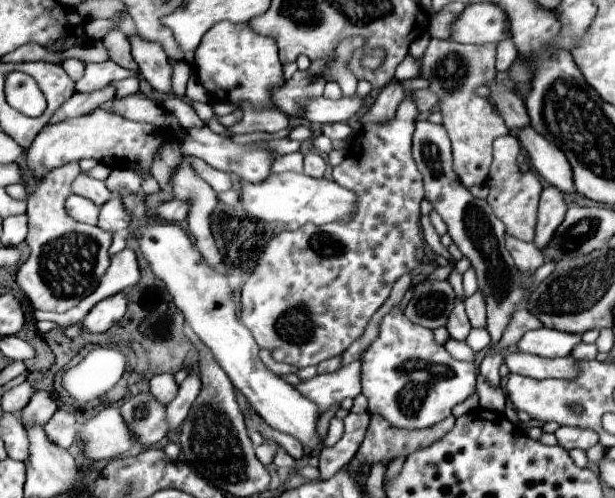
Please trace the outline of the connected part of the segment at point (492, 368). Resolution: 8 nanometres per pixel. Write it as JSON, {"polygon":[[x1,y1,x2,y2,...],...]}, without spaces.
{"polygon":[[496,353,492,357,486,357,482,363,480,363,480,375,486,377,486,381,492,385,492,387,498,387,500,385,500,375,498,375,498,367,502,365,502,353]]}

